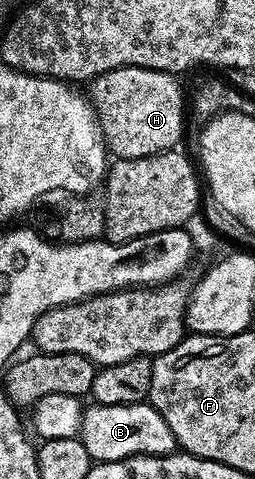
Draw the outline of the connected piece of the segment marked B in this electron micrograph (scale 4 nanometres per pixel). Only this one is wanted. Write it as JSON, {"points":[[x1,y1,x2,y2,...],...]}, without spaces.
{"points":[[90,405,85,411,83,428,79,435,81,442,91,452,94,463,122,462,128,458,166,458,178,449,175,432,167,428,167,420,155,412,155,408,140,406]]}

